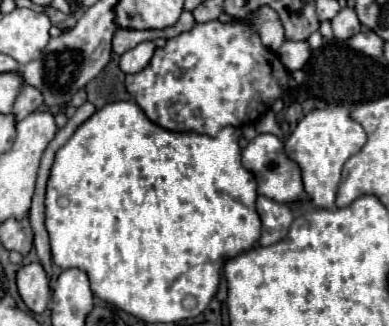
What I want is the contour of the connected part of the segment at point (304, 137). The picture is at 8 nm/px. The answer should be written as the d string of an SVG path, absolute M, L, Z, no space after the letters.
M341 106L313 110L309 112L293 130L289 140L285 142L285 156L299 164L303 176L303 188L309 200L289 202L291 210L299 208L335 208L337 186L341 180L341 168L349 156L359 152L365 146L365 130L361 124L349 118L349 112Z

